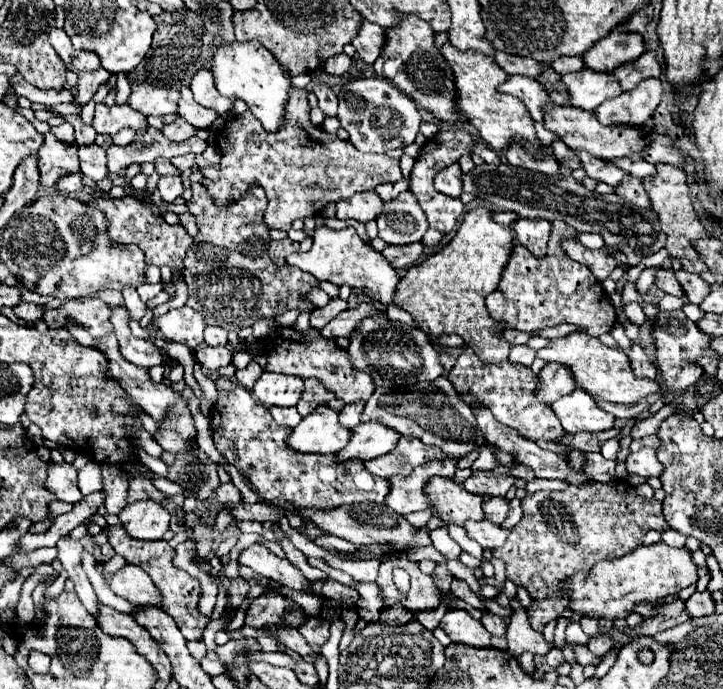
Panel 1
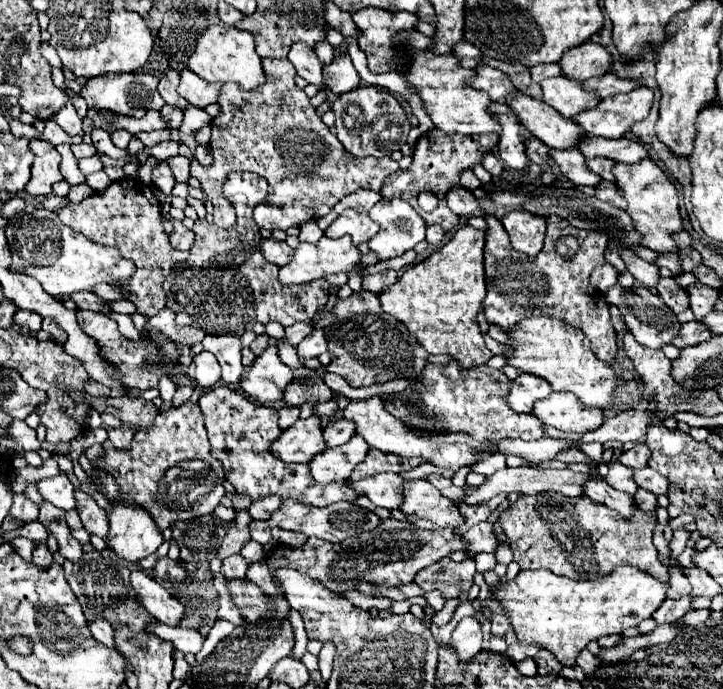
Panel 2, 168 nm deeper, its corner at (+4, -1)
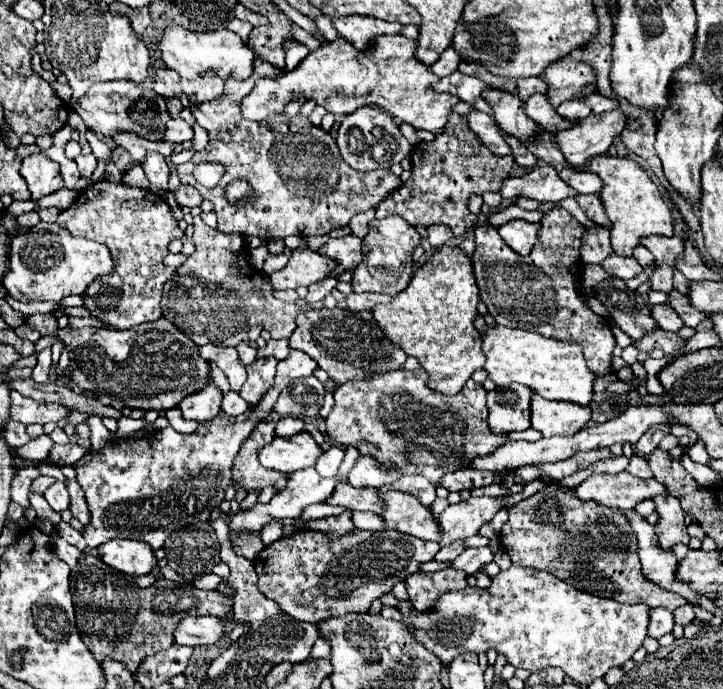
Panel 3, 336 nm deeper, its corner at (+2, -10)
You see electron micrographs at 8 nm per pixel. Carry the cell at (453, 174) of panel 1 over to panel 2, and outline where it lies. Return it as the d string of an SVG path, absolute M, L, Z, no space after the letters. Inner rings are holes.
M453 188L449 194L447 194L447 206L453 210L453 212L475 212L479 216L485 218L487 222L487 228L485 228L485 278L487 278L487 298L485 298L485 304L483 304L483 310L485 310L485 316L491 324L499 324L503 330L509 330L511 326L515 326L519 320L523 318L529 318L529 316L551 316L551 318L561 318L563 322L567 324L575 324L583 330L583 334L589 338L591 342L591 350L597 354L599 360L611 364L615 354L617 354L617 342L615 342L615 330L611 326L611 316L609 316L609 308L607 308L607 302L601 294L595 292L595 288L589 284L589 276L591 272L601 266L605 262L603 258L603 250L609 242L607 234L603 232L597 232L597 230L583 230L583 228L573 228L567 220L559 218L559 216L551 216L549 218L549 230L547 230L547 238L545 238L545 246L543 250L535 256L535 258L529 258L521 252L515 252L509 244L509 236L503 228L503 224L495 218L495 214L483 210L477 202L477 198L465 190L465 188ZM563 236L575 236L577 242L579 242L579 250L573 254L573 258L565 260L561 254L557 254L555 250L555 242Z

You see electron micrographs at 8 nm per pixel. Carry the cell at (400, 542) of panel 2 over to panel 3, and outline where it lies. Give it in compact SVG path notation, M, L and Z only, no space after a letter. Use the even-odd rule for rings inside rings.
M297 531L291 537L283 537L271 545L267 545L255 557L255 571L259 575L259 589L267 595L267 599L275 601L281 611L291 615L297 621L317 623L327 617L343 617L347 613L367 613L371 603L381 595L389 593L395 583L407 579L417 573L419 567L431 561L439 551L439 543L415 539L411 535L399 531L355 531L353 535L345 535L337 541L327 541L315 531Z

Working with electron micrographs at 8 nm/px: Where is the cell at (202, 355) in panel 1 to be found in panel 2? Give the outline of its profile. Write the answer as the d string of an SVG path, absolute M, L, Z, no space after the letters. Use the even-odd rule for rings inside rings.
M201 352L193 358L193 362L185 370L187 378L195 382L197 390L209 390L213 388L221 378L221 366L217 358L211 352Z

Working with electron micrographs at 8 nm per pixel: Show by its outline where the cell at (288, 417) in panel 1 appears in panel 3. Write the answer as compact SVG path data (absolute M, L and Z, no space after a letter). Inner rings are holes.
M283 417L277 421L277 435L279 437L289 437L295 435L297 431L303 431L303 421L297 417Z

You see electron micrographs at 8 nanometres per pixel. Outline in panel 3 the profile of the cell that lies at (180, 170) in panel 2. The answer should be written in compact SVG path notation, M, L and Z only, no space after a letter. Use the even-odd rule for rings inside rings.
M181 183L177 191L173 191L173 197L175 197L175 201L179 205L187 205L187 207L201 205L201 201L203 201L203 197L199 195L199 191L195 187L191 187L191 185L185 185L185 183Z

